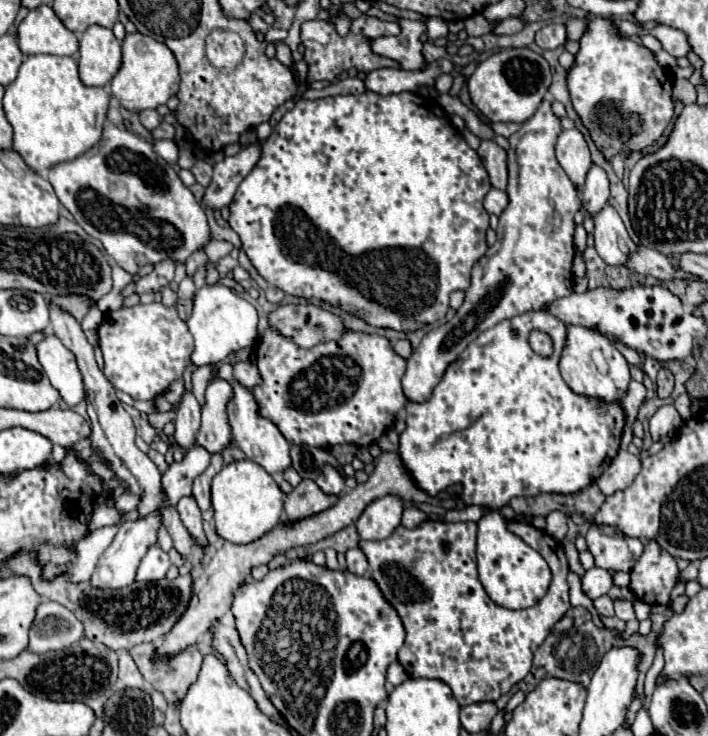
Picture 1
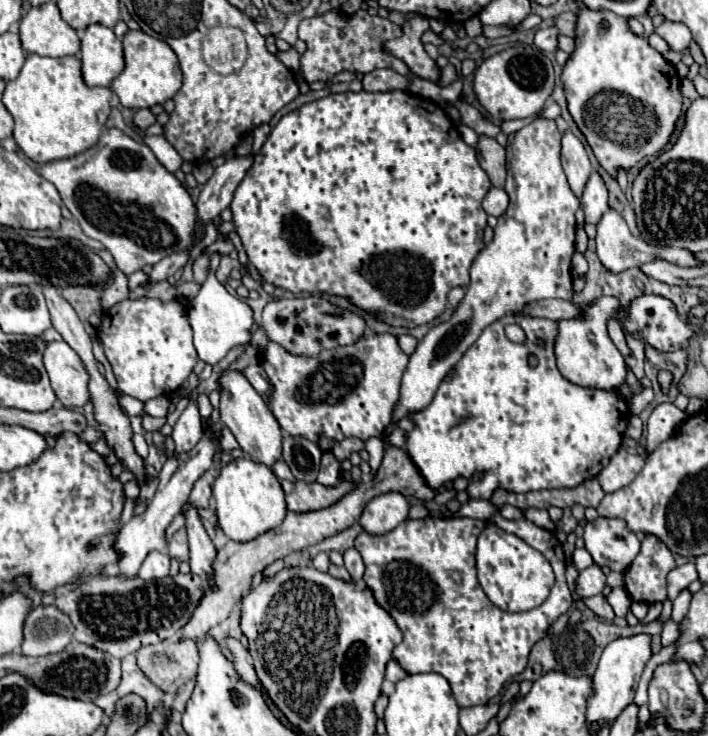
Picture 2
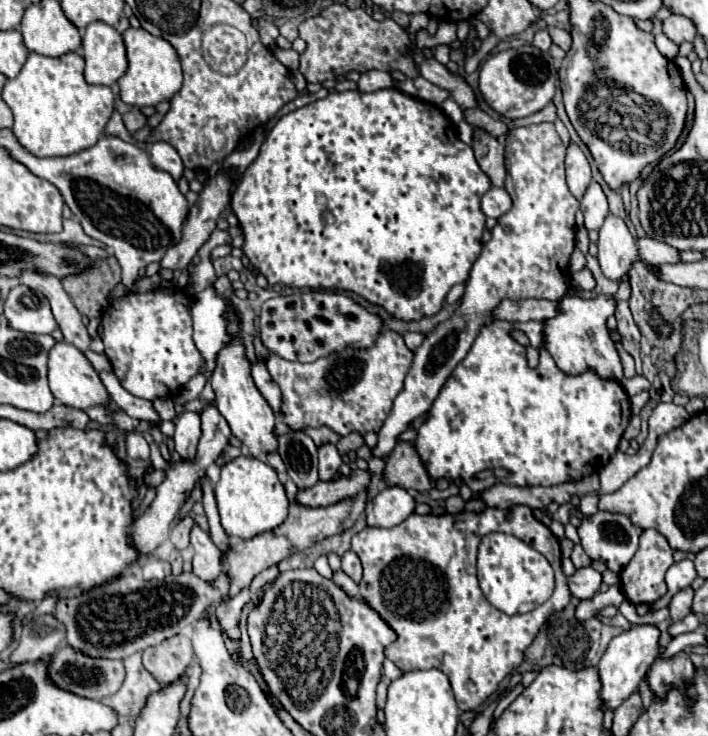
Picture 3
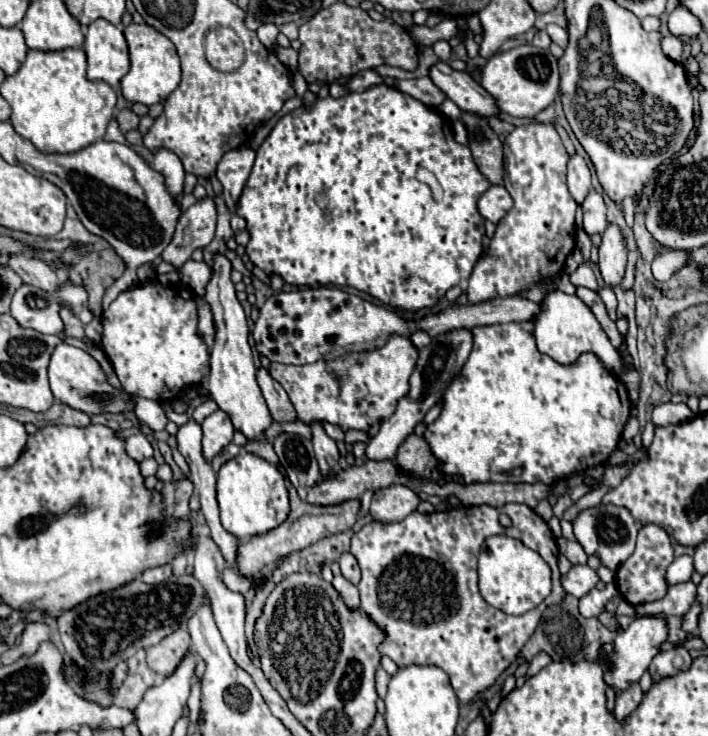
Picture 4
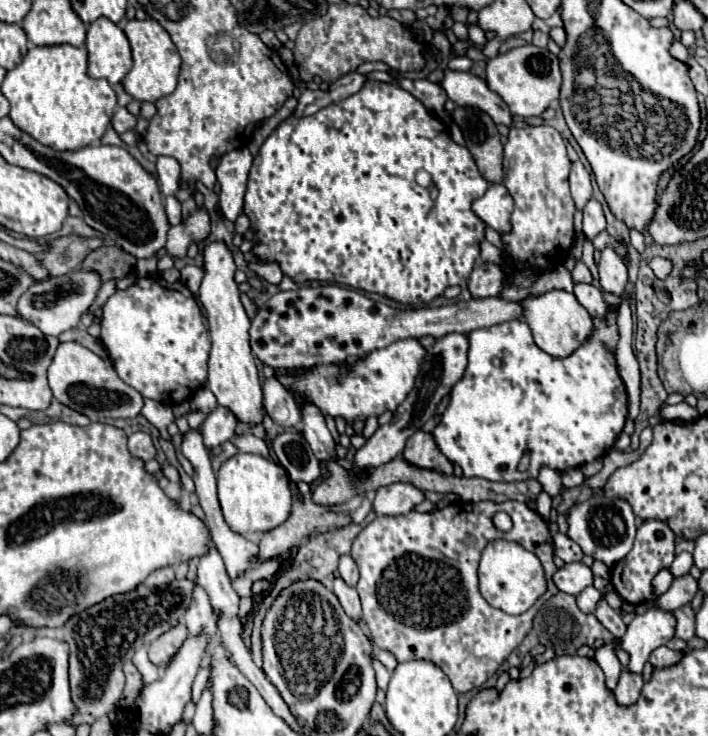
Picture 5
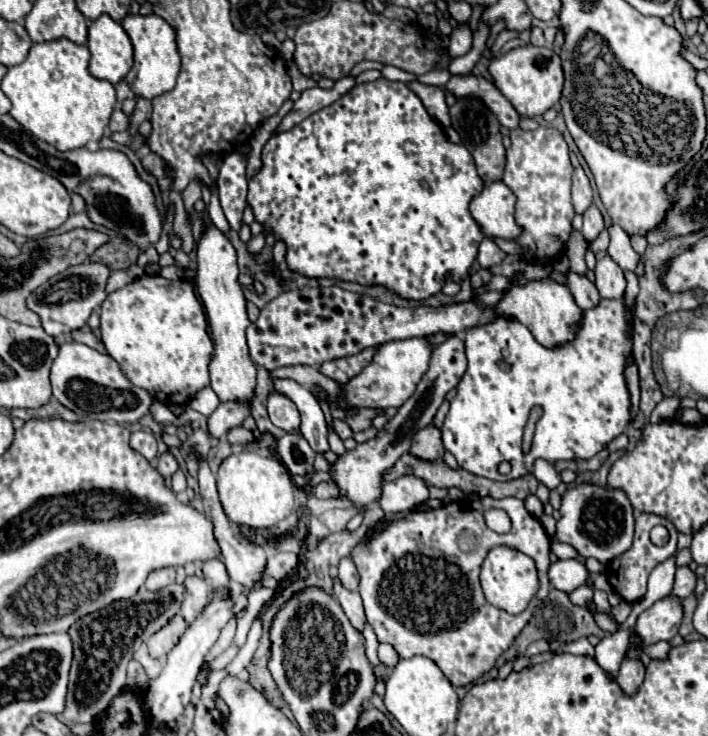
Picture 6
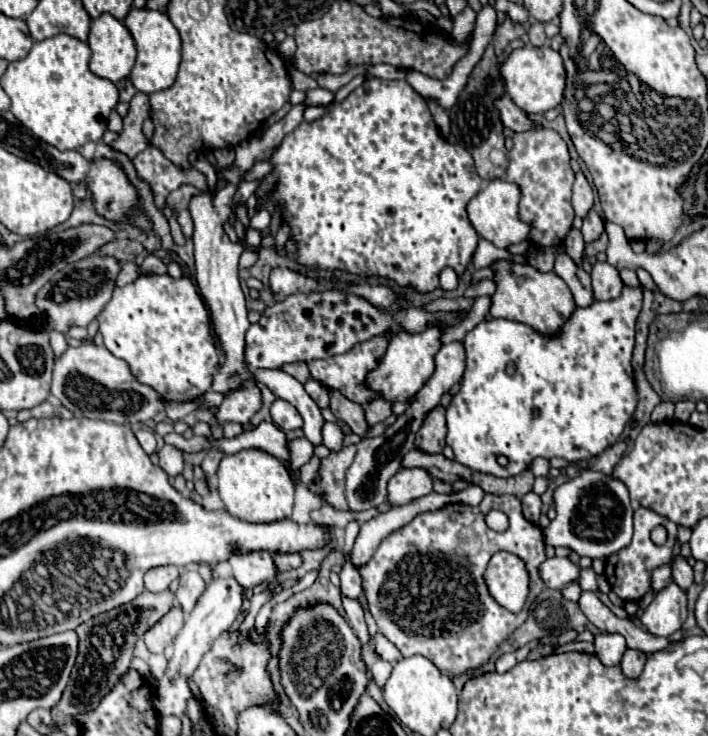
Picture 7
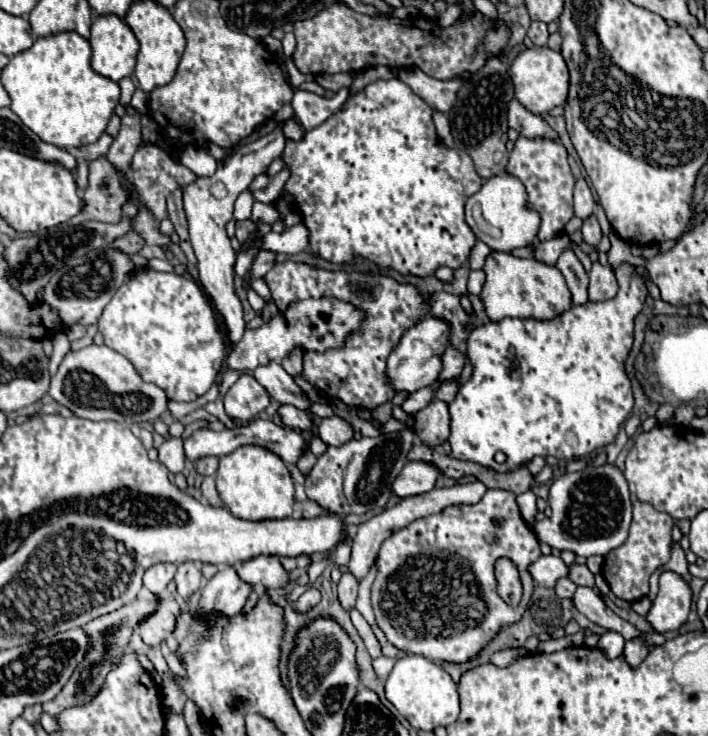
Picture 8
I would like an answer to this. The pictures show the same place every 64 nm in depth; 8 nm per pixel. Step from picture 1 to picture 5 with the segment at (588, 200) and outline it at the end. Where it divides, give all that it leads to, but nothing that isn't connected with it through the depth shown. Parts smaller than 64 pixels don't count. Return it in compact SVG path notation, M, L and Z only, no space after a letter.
M590 200L586 206L584 206L584 236L588 240L594 240L602 230L606 228L606 218L604 218L604 212L602 212L602 206L598 200Z

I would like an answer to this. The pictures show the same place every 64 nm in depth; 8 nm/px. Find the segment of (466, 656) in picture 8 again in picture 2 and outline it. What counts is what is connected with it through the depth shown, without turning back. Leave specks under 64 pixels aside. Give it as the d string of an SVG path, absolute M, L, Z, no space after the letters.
M498 512L488 518L488 524L502 526L504 532L516 534L528 546L536 548L552 564L556 574L556 584L542 606L530 612L504 612L496 608L480 588L476 578L474 556L476 556L476 540L486 528L486 520L460 518L460 516L458 518L426 516L420 520L404 520L400 526L396 526L386 534L372 536L368 532L362 532L356 536L356 542L354 542L354 548L360 552L360 556L364 554L364 566L366 566L364 586L372 590L372 596L376 598L376 602L380 602L380 606L384 606L384 610L392 614L392 620L396 622L396 626L404 636L404 640L392 650L392 658L408 674L420 674L420 672L442 674L450 682L454 698L460 708L480 706L480 704L486 704L490 698L494 698L510 678L518 676L526 668L532 646L546 634L548 626L572 606L572 592L564 578L562 544L552 532L536 526L528 518L506 520Z

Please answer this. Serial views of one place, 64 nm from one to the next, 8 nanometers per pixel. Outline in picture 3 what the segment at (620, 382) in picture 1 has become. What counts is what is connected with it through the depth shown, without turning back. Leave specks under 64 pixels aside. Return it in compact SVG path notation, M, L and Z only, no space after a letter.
M628 274L624 276L620 284L620 294L616 296L596 296L596 298L580 298L580 296L570 296L566 294L564 298L556 300L556 306L560 306L560 314L556 318L546 318L544 320L544 348L548 354L554 358L556 366L568 374L582 374L584 370L592 368L596 370L604 380L622 380L622 364L620 356L616 352L614 342L608 336L606 330L606 318L614 314L616 298L628 298L630 296L630 286L628 286Z

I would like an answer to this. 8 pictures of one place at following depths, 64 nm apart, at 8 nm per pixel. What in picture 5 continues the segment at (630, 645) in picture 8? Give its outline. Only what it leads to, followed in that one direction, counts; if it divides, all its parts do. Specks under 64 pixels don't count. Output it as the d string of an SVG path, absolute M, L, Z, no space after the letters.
M622 670L618 686L614 690L618 704L622 704L622 706L634 704L642 692L642 686L644 686L642 674L628 674L628 670Z

